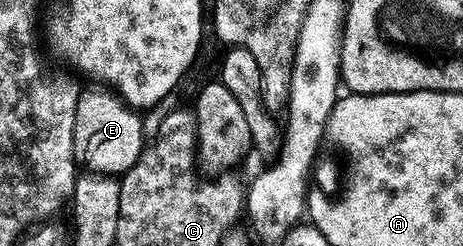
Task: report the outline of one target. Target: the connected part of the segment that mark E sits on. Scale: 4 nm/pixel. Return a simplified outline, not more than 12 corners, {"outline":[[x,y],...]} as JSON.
{"outline":[[107,88],[80,89],[76,163],[122,176],[145,149],[142,117]]}

